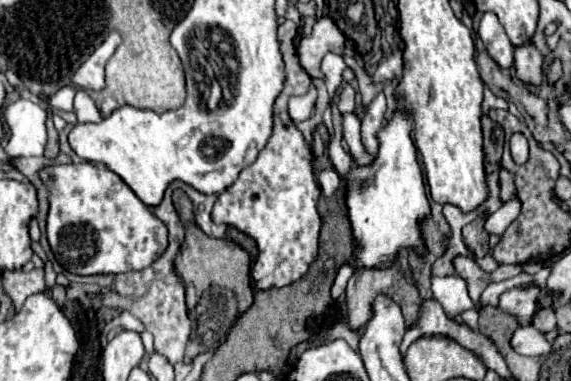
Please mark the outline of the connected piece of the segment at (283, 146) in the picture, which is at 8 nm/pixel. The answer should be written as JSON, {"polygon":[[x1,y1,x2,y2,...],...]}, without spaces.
{"polygon":[[285,20,279,24,277,40,281,46,285,62,285,86,273,106,273,134,267,140,265,148,259,152,257,160,245,168,237,182,219,194,213,206,213,222,229,224,245,232,257,242,259,256,251,270,251,278,259,290,283,288,297,282,317,258,317,240,321,228,321,216,317,212,319,186,313,176,311,154,303,140,303,134,297,130,293,120,287,114,289,96,307,94,311,78,301,68,293,38,297,34,297,24]]}

